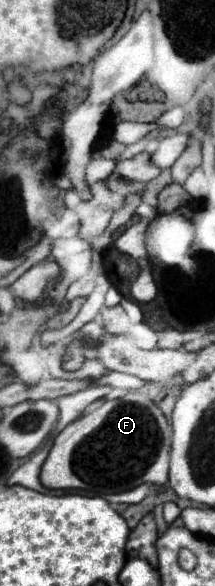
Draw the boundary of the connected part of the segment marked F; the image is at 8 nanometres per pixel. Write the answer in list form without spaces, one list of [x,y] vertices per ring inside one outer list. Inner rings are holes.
[[[134,393],[130,403],[124,399],[104,401],[98,409],[84,413],[82,419],[70,423],[64,431],[60,431],[52,443],[52,449],[42,465],[40,483],[46,489],[78,489],[90,495],[110,495],[134,489],[142,483],[152,485],[166,485],[168,481],[168,459],[170,459],[170,443],[172,443],[172,429],[164,413],[158,405],[142,393]]]

